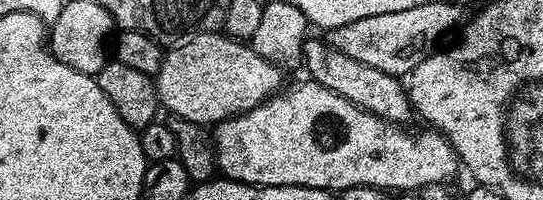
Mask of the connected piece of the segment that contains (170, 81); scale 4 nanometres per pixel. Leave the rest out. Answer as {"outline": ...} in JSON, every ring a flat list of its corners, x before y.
{"outline":[[210,30,192,32,189,35,188,42,180,42,173,50,169,49,165,53,162,68,154,76,156,95,160,97,161,107,165,111,169,110,169,115,190,120,199,126,211,127,268,101,281,89,281,67,258,56,258,52,254,52,247,41,229,38,223,32]]}

